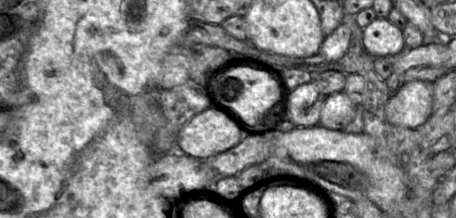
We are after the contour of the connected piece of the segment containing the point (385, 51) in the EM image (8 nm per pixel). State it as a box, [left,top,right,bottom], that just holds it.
[363,17,406,57]

